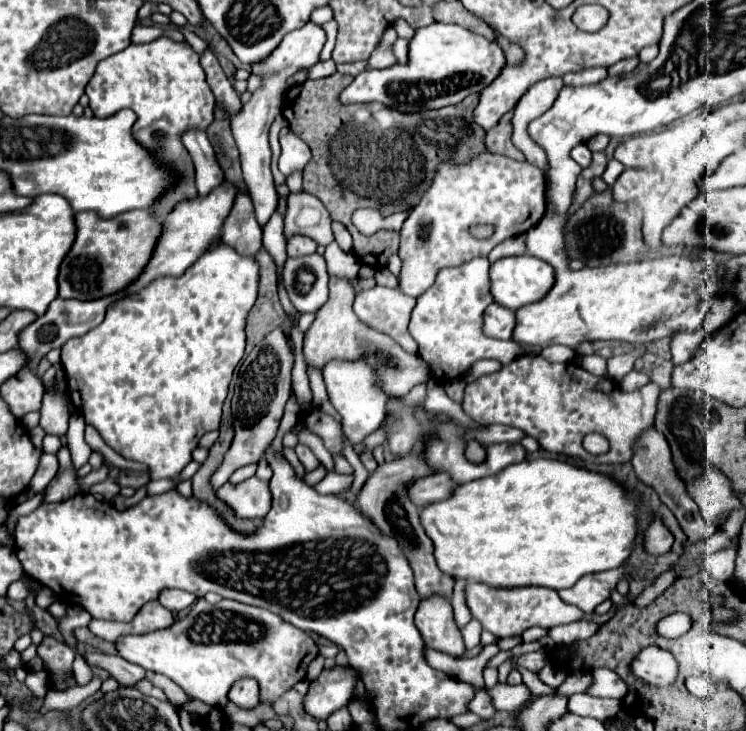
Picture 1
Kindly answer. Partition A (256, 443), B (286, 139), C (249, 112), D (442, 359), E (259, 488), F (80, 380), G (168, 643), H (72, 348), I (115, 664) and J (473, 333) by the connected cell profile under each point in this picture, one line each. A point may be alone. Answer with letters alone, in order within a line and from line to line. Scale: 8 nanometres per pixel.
A
B
C
D J
E
F H
G
I

